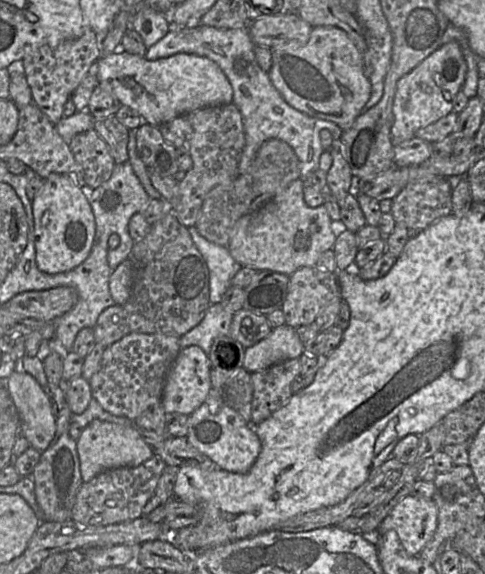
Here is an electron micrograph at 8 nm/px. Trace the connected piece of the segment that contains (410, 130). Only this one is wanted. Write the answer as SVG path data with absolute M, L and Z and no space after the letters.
M452 41L431 53L397 82L392 108L393 147L413 139L419 129L435 123L452 112L453 101L464 85L466 72L467 64L461 47L457 42Z

